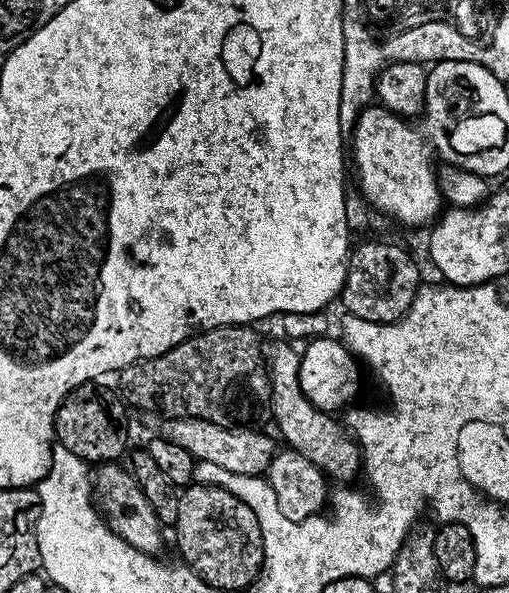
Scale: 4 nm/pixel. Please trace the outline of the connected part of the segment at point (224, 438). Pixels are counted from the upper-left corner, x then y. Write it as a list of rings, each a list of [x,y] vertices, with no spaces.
[[[176,418],[165,423],[167,426],[160,430],[161,437],[172,440],[172,444],[180,444],[180,448],[188,448],[188,452],[199,462],[217,464],[219,468],[224,468],[233,474],[256,474],[261,475],[269,471],[270,459],[276,453],[276,445],[266,434],[261,434],[261,429],[247,428],[245,426],[221,426],[212,424],[199,418]]]

